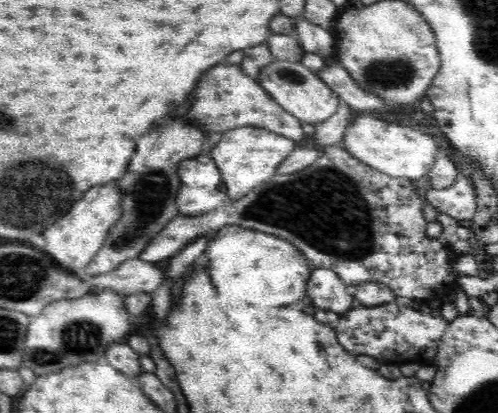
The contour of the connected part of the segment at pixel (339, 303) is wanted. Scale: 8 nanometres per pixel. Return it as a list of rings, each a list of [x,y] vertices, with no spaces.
[[[313,266],[307,282],[307,296],[312,306],[337,314],[357,305],[345,282],[332,270]]]

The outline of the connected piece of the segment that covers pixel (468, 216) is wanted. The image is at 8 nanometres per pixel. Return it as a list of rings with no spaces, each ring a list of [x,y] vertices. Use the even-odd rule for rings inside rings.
[[[458,171],[456,180],[448,187],[425,191],[425,198],[437,211],[452,218],[472,221],[476,216],[476,190],[470,177]]]

